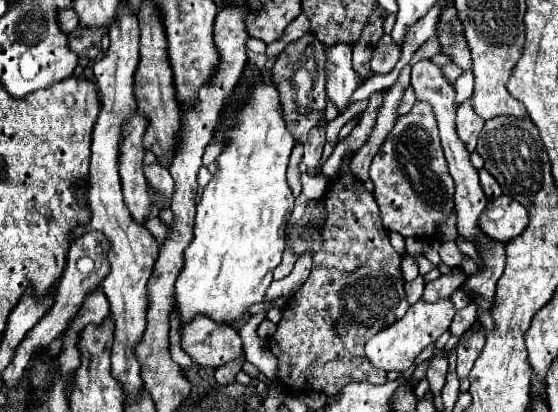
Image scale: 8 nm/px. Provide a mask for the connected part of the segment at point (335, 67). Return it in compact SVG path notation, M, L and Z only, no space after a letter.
M337 44L333 48L327 48L327 98L337 106L339 112L343 112L353 92L361 86L359 74L353 70L351 64L351 46L349 44Z

